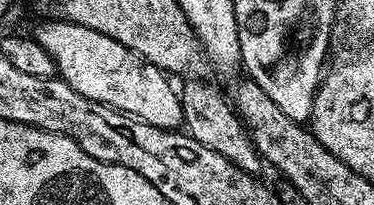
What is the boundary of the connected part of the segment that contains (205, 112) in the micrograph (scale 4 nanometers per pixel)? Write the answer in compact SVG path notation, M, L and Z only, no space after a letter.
M189 81L180 86L181 106L183 107L183 125L190 137L203 143L203 147L211 147L211 151L219 151L223 159L235 163L243 171L257 175L263 169L263 162L253 145L249 130L241 124L230 98L225 97L209 81Z

